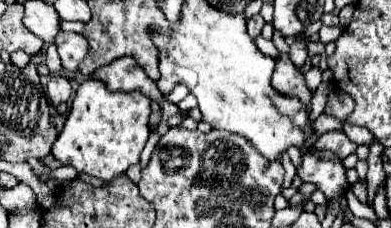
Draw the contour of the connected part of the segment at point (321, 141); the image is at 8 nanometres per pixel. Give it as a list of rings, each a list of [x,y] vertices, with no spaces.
[[[330,131],[318,137],[318,141],[314,143],[314,149],[328,149],[332,151],[336,157],[346,159],[350,153],[356,151],[356,145],[346,137],[344,131]]]

